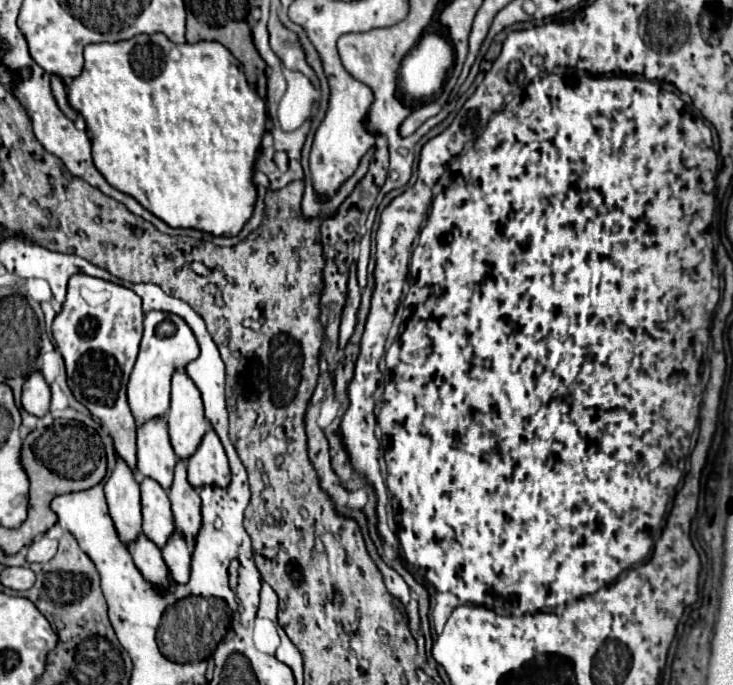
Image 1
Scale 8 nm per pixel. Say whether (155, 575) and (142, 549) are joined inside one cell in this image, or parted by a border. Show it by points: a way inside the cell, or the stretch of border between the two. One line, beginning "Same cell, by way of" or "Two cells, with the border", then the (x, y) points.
Same cell, by way of (154, 564)

